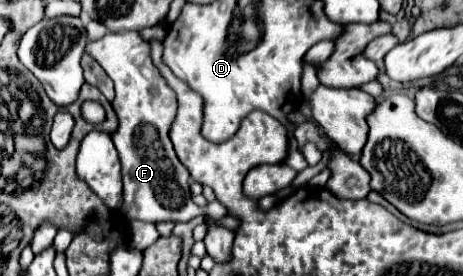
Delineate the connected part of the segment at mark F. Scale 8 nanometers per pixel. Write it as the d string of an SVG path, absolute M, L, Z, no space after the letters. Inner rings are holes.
M135 31L107 33L87 45L87 53L107 71L115 83L113 109L119 117L119 129L113 143L121 159L123 175L123 215L141 221L189 221L203 215L191 201L189 173L177 159L169 141L169 127L175 119L177 99L171 87L157 71L149 55L149 43Z

